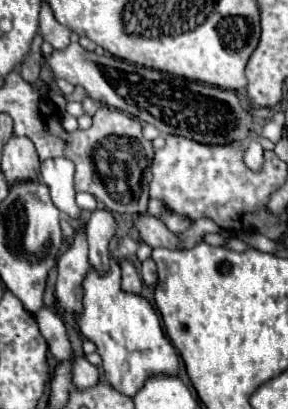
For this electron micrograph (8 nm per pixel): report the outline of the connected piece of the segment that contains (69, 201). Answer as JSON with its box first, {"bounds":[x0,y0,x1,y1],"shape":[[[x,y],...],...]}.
{"bounds":[41,157,83,219],"shape":[[[63,157],[47,159],[41,163],[41,181],[49,187],[49,195],[55,207],[67,213],[71,219],[81,219],[83,211],[75,203],[73,173],[75,165]]]}

